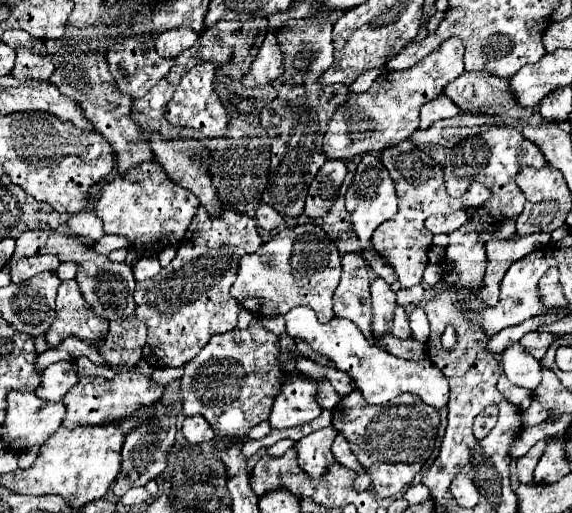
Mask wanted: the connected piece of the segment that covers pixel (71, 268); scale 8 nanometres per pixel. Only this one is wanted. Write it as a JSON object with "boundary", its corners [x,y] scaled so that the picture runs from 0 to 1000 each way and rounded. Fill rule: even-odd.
{"boundary":[[[107,513],[103,520],[100,520],[100,540],[107,544],[107,548],[117,548],[117,544],[128,544],[131,540],[131,532],[135,532],[135,517],[131,513]]]}

